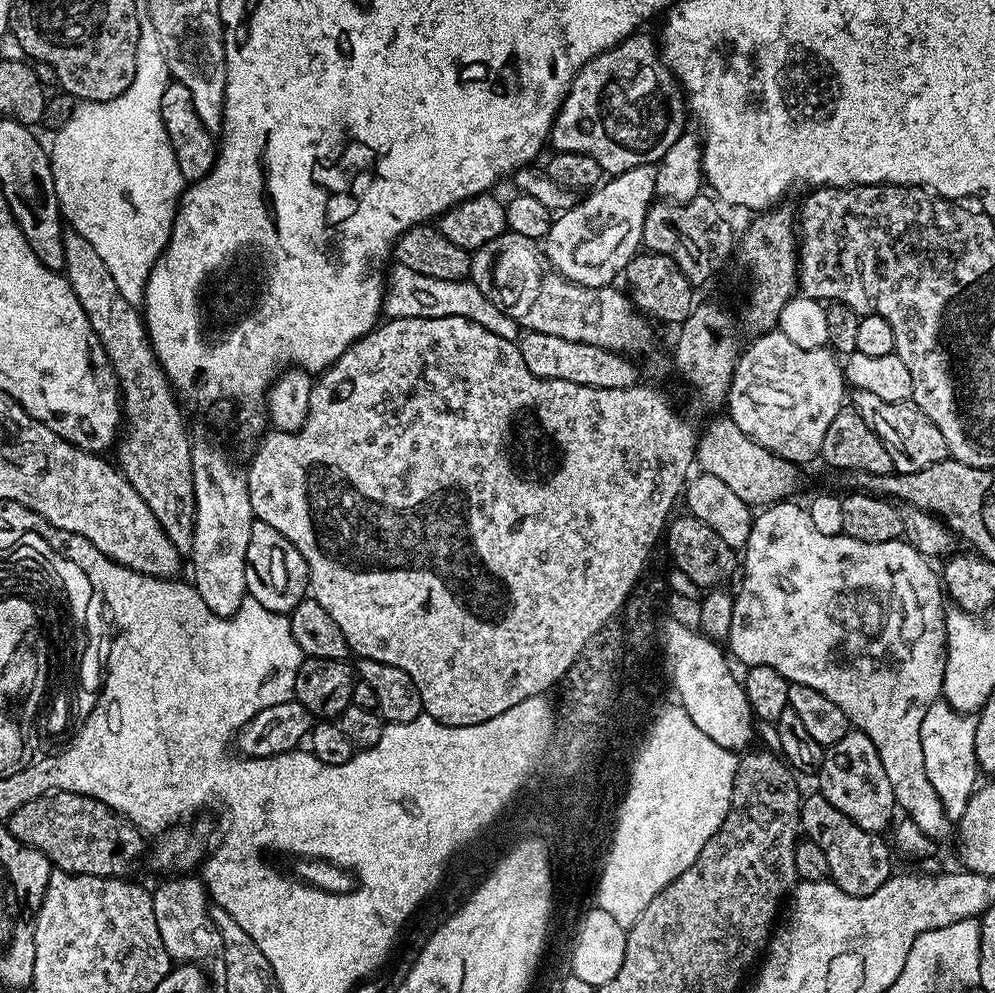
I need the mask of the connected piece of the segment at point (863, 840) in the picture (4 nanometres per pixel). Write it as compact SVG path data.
M805 795L800 802L800 826L803 835L817 843L826 854L826 861L829 862L828 875L832 883L851 896L874 894L874 890L885 884L894 872L889 841L887 844L883 835L862 830L862 826L846 818L846 814L835 808L824 795L815 795Z

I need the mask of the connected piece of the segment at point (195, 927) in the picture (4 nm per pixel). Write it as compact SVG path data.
M180 874L177 880L168 880L160 884L152 892L152 905L154 906L154 922L158 922L158 934L162 934L162 946L166 946L168 955L173 961L185 964L203 966L205 969L216 970L224 967L224 947L220 932L214 926L214 922L208 913L210 897L207 888L204 887L203 879L192 877L192 874Z

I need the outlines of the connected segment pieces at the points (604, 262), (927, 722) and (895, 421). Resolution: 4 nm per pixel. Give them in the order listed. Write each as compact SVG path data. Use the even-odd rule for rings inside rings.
M643 164L626 170L621 176L605 179L570 210L559 213L542 241L553 268L571 284L587 288L609 287L641 247L646 214L657 195L656 171L653 165Z
M939 700L927 708L922 720L919 740L925 759L926 778L943 804L949 821L958 822L965 813L966 804L975 791L978 765L974 754L974 736L977 733L976 716L953 710L945 700Z
M856 392L854 407L857 414L864 419L866 426L878 434L878 438L886 446L892 459L892 467L897 473L922 470L926 466L934 466L934 462L949 459L946 438L942 438L942 430L922 414L922 410L911 402L882 402L869 392Z

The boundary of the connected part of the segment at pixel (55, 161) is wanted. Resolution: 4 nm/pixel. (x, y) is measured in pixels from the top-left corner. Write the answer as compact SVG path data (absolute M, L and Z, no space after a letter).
M144 18L140 21L140 37L138 38L138 58L134 70L134 82L118 98L94 102L85 100L77 103L76 108L70 115L70 120L64 126L54 132L52 144L50 143L50 188L54 193L54 199L60 206L63 219L70 223L71 231L82 234L94 250L106 262L106 270L114 274L114 282L118 282L118 290L122 290L122 298L126 298L133 306L139 305L144 298L144 287L148 281L148 275L156 264L156 259L164 254L164 247L167 246L172 236L172 223L176 217L176 205L179 204L181 196L184 195L186 182L182 178L182 170L178 170L178 158L174 158L174 150L170 146L170 138L166 134L166 126L162 126L162 94L170 82L168 67L166 66L166 54L162 54L162 42L158 42L158 30Z

